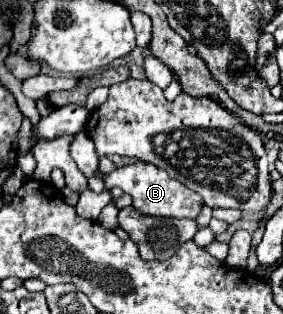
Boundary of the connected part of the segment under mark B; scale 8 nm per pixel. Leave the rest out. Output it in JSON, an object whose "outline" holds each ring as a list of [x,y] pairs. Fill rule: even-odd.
{"outline":[[[136,162],[122,168],[112,170],[104,178],[104,190],[110,192],[114,186],[120,186],[124,192],[132,194],[134,208],[138,208],[142,214],[156,214],[156,216],[176,216],[176,218],[196,218],[200,208],[204,206],[202,196],[198,196],[194,190],[186,188],[178,180],[170,178],[160,168],[154,168],[154,164]]]}

